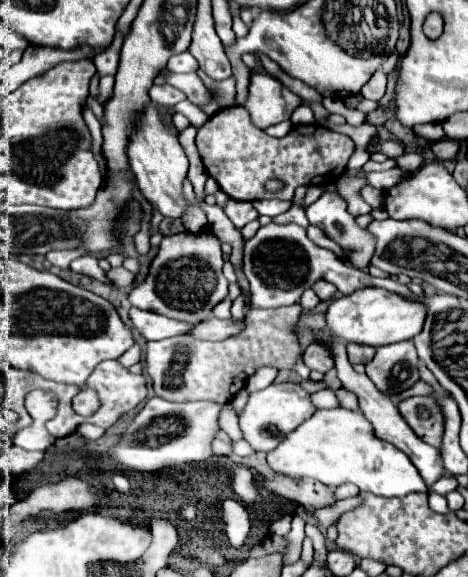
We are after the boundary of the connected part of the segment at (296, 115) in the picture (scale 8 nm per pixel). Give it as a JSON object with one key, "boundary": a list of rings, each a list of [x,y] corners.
{"boundary":[[[302,104],[292,113],[290,121],[294,126],[313,124],[314,113],[309,105]]]}

